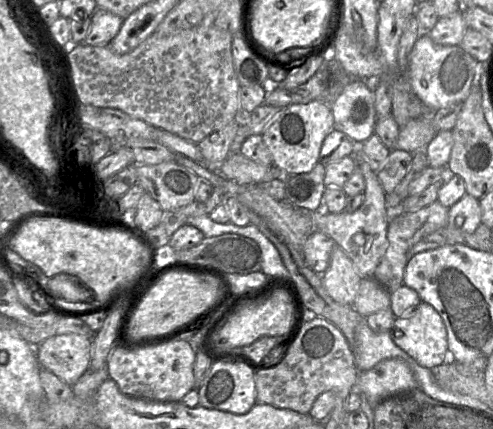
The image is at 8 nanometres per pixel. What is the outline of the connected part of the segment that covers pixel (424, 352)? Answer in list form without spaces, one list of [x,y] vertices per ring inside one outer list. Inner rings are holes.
[[[421,302],[418,306],[412,306],[409,307],[408,309],[406,309],[405,311],[410,311],[410,308],[417,308],[417,310],[410,316],[410,317],[398,317],[395,318],[394,320],[394,324],[392,326],[392,328],[390,329],[390,335],[391,338],[393,340],[393,342],[399,347],[401,348],[404,352],[406,352],[410,357],[412,357],[417,363],[418,365],[424,367],[424,368],[428,368],[428,369],[432,369],[436,366],[441,365],[444,362],[447,362],[447,349],[448,349],[448,345],[447,345],[447,332],[446,332],[446,328],[444,325],[444,322],[441,318],[441,316],[439,315],[439,313],[436,311],[436,309],[431,306],[430,304],[426,303],[426,302]]]

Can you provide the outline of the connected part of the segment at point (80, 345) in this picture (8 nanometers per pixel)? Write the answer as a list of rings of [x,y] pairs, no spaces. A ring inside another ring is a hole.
[[[62,334],[50,337],[36,347],[40,368],[45,368],[69,386],[89,370],[92,357],[92,337]]]

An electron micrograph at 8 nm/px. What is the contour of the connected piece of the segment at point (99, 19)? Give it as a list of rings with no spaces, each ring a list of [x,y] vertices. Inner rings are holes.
[[[97,9],[91,16],[91,26],[84,40],[90,46],[106,46],[118,34],[124,19],[105,9]]]

